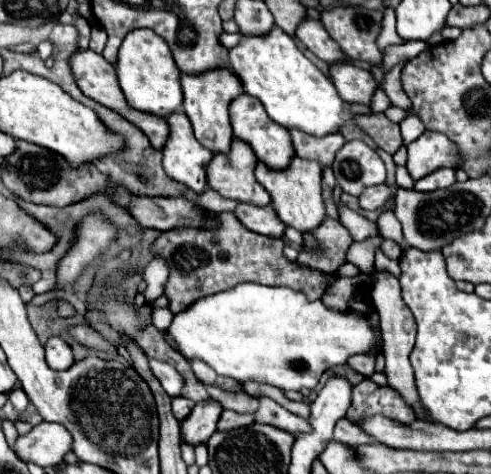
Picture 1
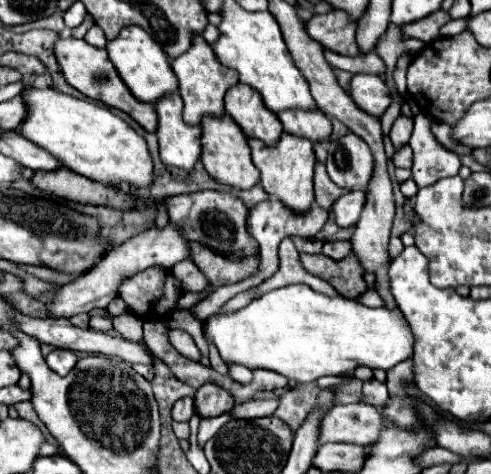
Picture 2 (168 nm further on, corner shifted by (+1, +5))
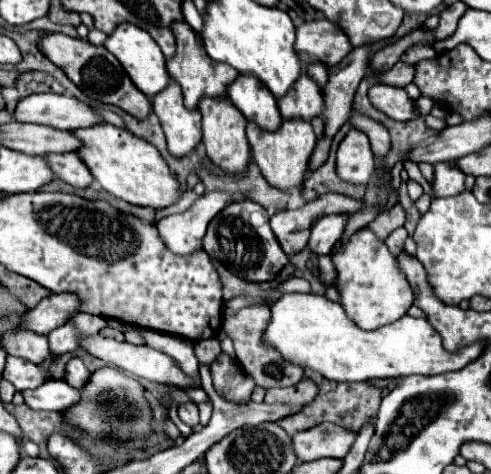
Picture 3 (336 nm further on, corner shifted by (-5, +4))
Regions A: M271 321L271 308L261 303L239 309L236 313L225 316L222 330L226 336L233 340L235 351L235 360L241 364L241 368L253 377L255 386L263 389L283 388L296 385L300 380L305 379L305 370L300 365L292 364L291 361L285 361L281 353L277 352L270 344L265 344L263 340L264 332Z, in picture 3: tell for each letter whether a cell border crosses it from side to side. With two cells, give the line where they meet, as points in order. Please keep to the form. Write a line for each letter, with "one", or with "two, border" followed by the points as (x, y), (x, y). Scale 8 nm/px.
A: one

